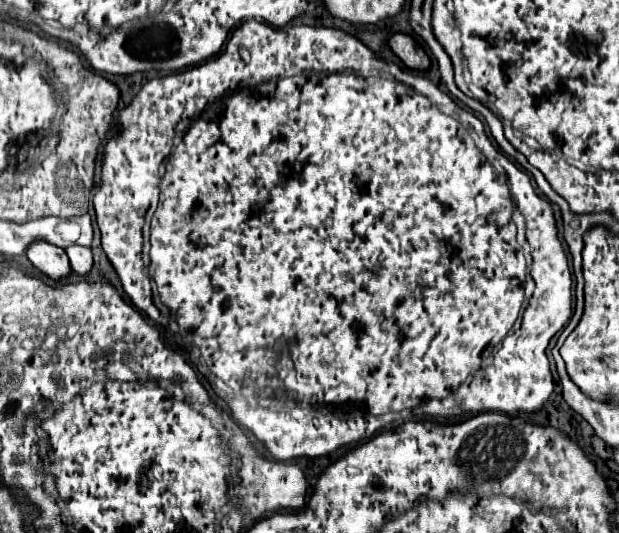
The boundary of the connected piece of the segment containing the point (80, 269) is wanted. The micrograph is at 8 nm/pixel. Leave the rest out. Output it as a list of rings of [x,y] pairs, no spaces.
[[[71,246],[71,250],[65,250],[69,260],[71,260],[71,268],[73,272],[77,272],[79,276],[87,276],[93,268],[93,254],[89,248],[83,246]]]

